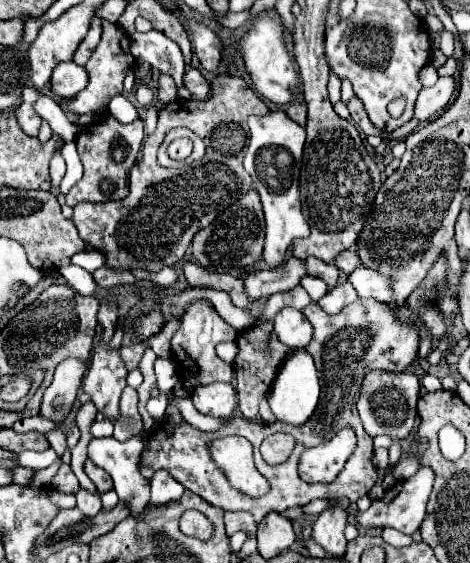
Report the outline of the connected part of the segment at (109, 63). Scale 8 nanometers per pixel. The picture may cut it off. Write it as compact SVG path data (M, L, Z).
M102 20L102 40L94 48L94 52L92 52L88 64L86 64L86 72L90 76L90 82L88 82L88 86L76 98L72 98L66 104L70 112L74 112L74 114L94 112L96 108L108 104L114 94L120 94L122 92L124 76L126 76L126 72L128 72L128 68L132 66L132 60L134 60L122 40L124 40L124 30L118 24L112 24L108 20Z

